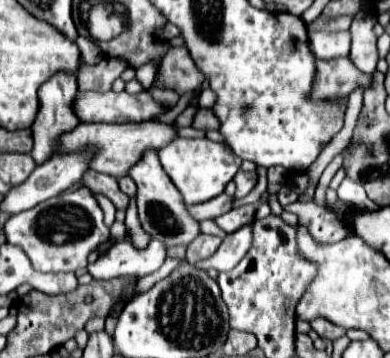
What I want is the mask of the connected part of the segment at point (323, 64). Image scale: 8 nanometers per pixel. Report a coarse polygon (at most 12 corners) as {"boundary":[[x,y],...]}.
{"boundary":[[349,57],[319,61],[315,97],[349,97],[373,85]]}

